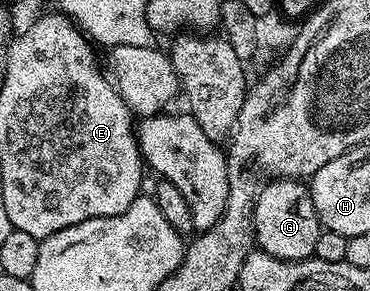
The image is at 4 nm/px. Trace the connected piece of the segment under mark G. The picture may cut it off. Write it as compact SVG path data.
M275 178L263 185L258 199L254 201L253 224L257 249L285 262L314 257L316 236L323 231L316 208L312 208L309 185L296 178Z

